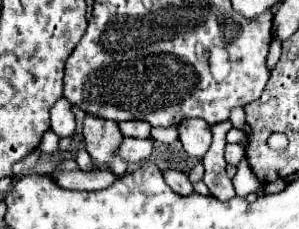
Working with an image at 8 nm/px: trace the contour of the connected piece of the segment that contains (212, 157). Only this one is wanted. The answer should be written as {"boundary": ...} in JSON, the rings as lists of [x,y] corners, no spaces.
{"boundary":[[[224,121],[220,125],[212,125],[214,141],[212,141],[212,147],[208,149],[208,153],[202,159],[204,169],[206,169],[204,183],[208,185],[210,195],[218,197],[220,201],[228,201],[228,199],[232,199],[236,195],[234,187],[232,187],[232,181],[226,175],[226,161],[224,161],[226,133],[230,131],[230,127],[232,127],[230,121]]]}

